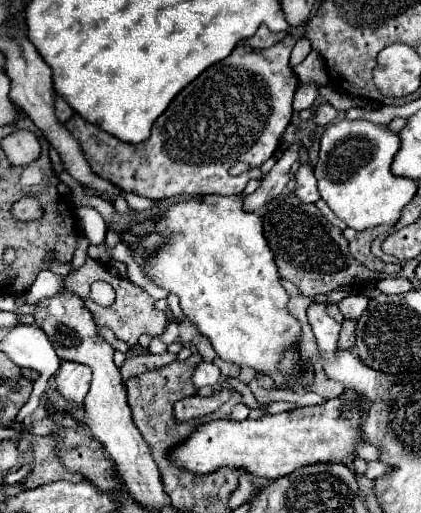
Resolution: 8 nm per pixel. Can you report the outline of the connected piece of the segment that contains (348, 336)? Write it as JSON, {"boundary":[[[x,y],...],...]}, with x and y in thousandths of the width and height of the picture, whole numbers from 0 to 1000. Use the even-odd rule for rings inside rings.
{"boundary":[[[815,626],[810,637],[810,653],[805,653],[805,680],[838,680],[843,676],[843,630],[838,626]]]}

